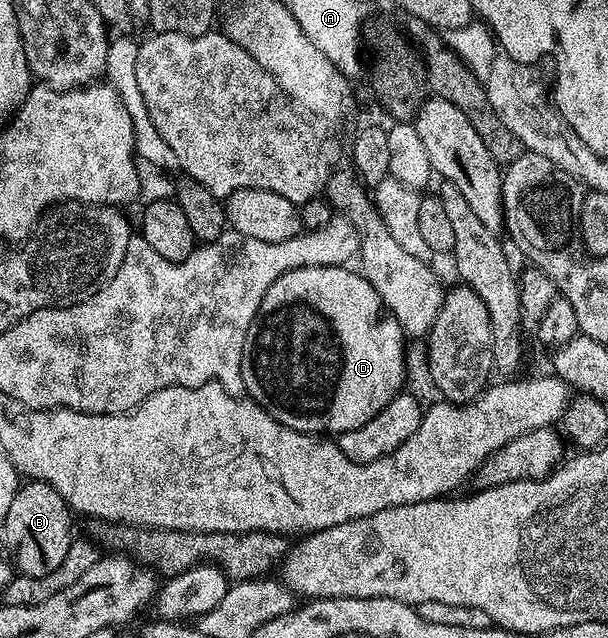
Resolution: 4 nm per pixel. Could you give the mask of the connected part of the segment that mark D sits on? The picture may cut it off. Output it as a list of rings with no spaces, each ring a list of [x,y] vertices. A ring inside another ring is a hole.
[[[344,265],[342,267],[298,267],[292,271],[286,271],[284,275],[277,277],[277,281],[273,281],[273,285],[269,285],[257,309],[257,317],[253,317],[253,325],[249,325],[249,333],[245,333],[245,349],[241,357],[243,390],[277,421],[281,421],[281,425],[294,431],[304,431],[318,436],[326,433],[328,436],[338,437],[349,429],[361,429],[365,421],[373,421],[373,417],[377,417],[377,413],[381,413],[381,409],[385,409],[385,405],[389,405],[389,401],[393,401],[393,397],[404,390],[403,378],[407,375],[407,355],[403,352],[403,342],[405,342],[403,327],[392,317],[371,282],[358,270],[350,271],[351,269],[350,266]]]

